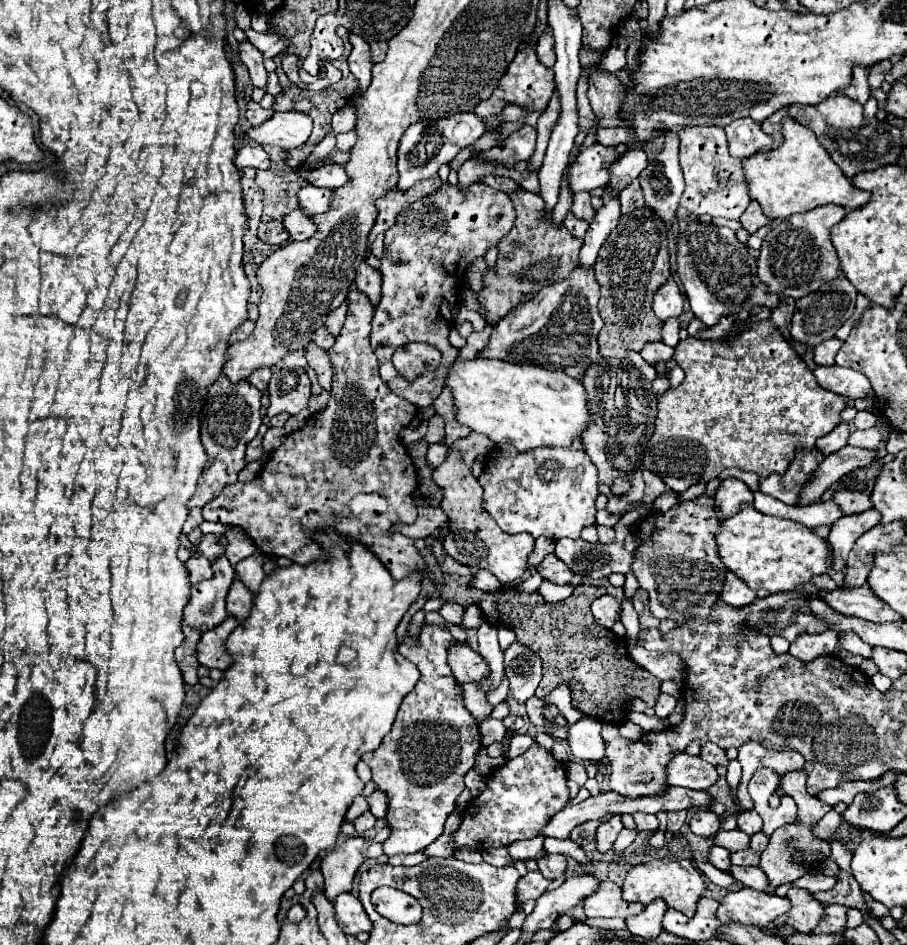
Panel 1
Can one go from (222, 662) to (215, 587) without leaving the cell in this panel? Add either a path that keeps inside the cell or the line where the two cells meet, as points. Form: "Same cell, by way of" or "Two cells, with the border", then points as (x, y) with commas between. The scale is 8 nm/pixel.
Two cells, with the border (202, 634), (205, 631), (209, 631), (209, 629), (215, 628), (217, 627), (217, 625), (220, 625), (228, 617), (228, 615)

